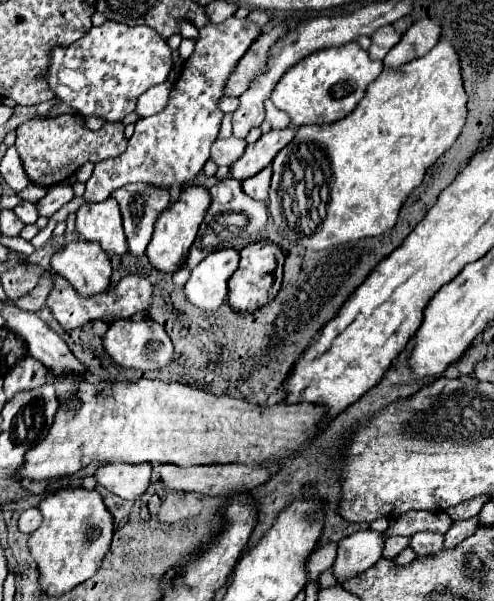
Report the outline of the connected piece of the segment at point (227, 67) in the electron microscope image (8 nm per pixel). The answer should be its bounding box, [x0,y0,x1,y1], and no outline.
[31,17,261,249]

